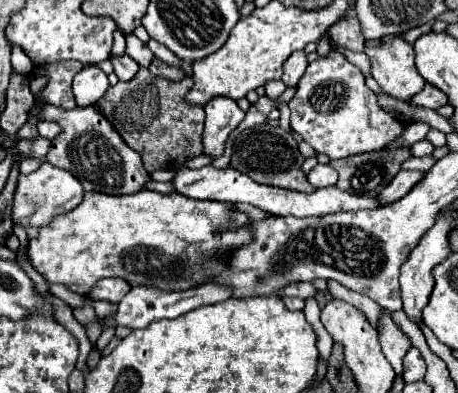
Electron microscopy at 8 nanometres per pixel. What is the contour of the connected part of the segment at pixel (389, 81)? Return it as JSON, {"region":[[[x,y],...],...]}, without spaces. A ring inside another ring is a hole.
{"region":[[[385,37],[381,47],[367,47],[371,59],[371,75],[379,87],[399,99],[411,101],[425,87],[425,79],[415,69],[415,53],[401,37]]]}

